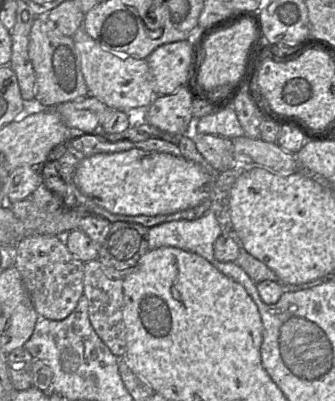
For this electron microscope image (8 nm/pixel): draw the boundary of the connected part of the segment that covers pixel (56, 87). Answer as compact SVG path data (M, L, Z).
M37 16L29 35L29 57L36 77L35 100L40 108L54 108L58 104L83 98L88 89L80 67L80 55L72 37L63 35L45 16Z

